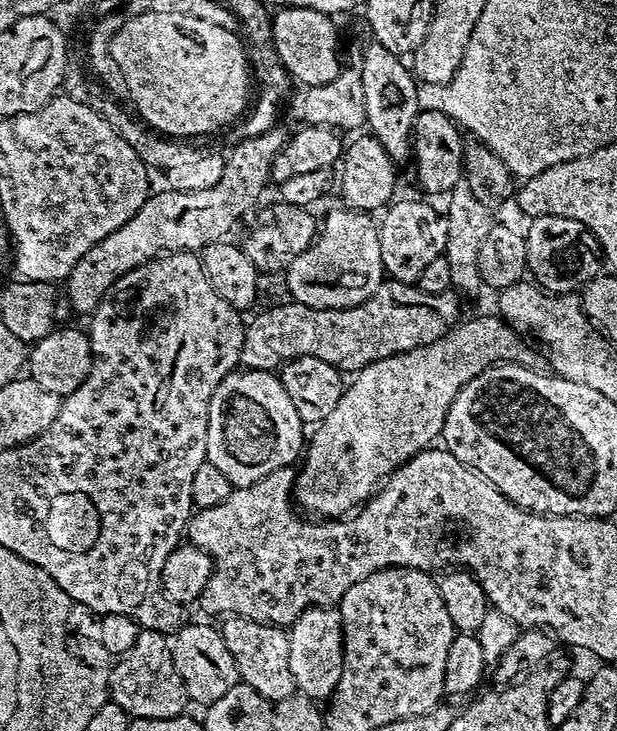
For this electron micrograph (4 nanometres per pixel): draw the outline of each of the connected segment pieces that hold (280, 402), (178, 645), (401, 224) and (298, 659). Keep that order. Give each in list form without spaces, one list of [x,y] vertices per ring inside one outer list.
[[[244,368],[218,382],[218,390],[210,398],[207,463],[218,466],[233,486],[245,488],[274,470],[295,465],[305,448],[306,426],[275,371]]]
[[[188,622],[176,629],[170,643],[174,666],[193,705],[207,706],[218,702],[218,698],[222,698],[222,694],[226,694],[226,690],[230,690],[240,680],[234,654],[230,654],[230,646],[226,646],[219,627]]]
[[[419,195],[413,199],[397,199],[388,204],[378,220],[384,271],[391,279],[403,284],[415,284],[422,266],[426,266],[430,258],[445,255],[450,242],[449,213],[440,209],[441,201],[431,196]]]
[[[331,607],[312,608],[309,612],[303,612],[290,625],[288,641],[290,642],[290,674],[294,678],[297,689],[311,700],[327,701],[338,686],[338,678],[342,678],[344,665],[344,631],[339,611]]]

